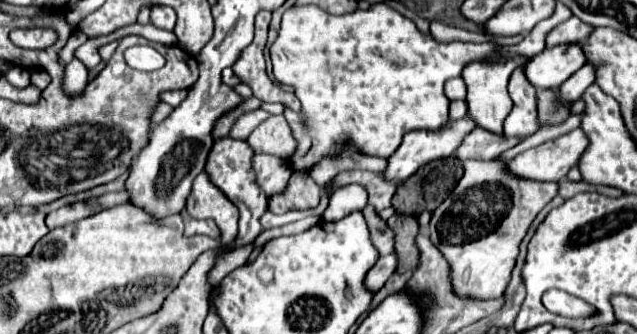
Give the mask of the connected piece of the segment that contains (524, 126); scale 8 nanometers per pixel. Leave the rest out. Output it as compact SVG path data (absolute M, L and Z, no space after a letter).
M522 67L512 73L508 91L514 101L514 107L504 121L504 135L526 139L538 131L538 97L536 87L528 83Z

